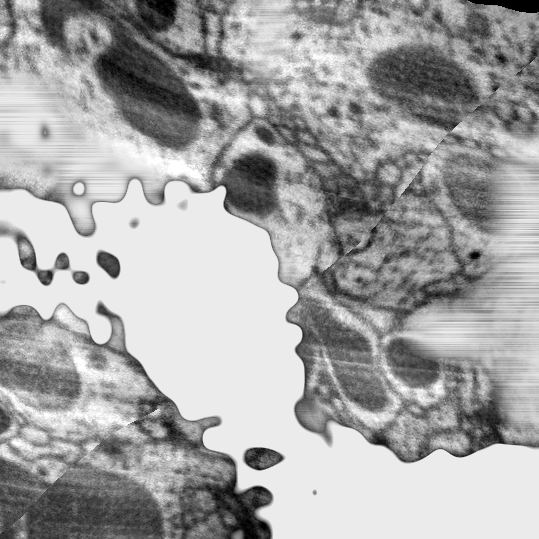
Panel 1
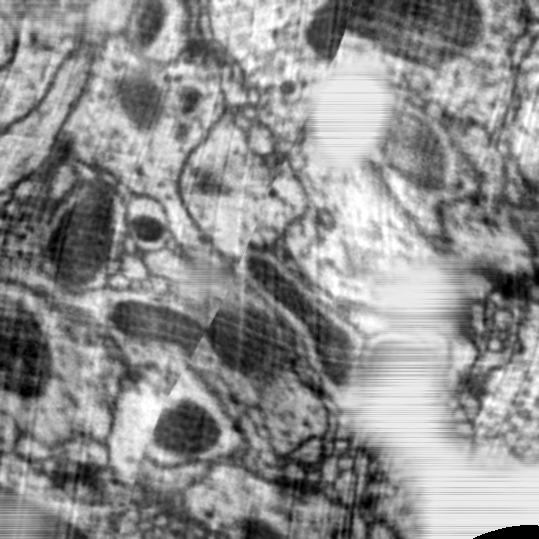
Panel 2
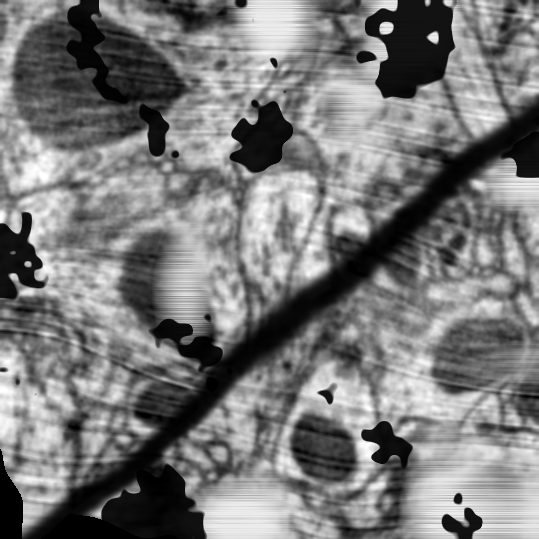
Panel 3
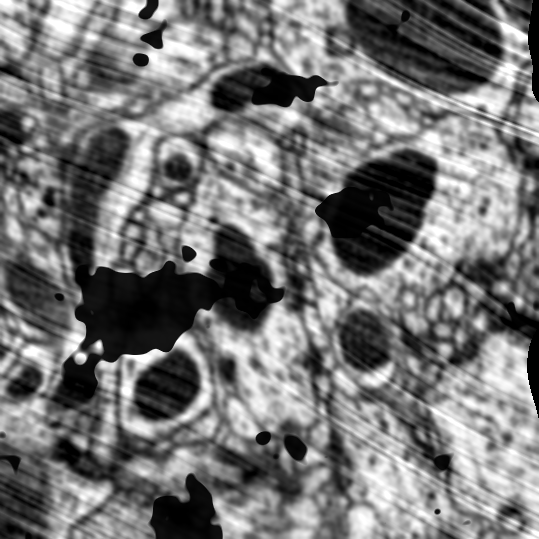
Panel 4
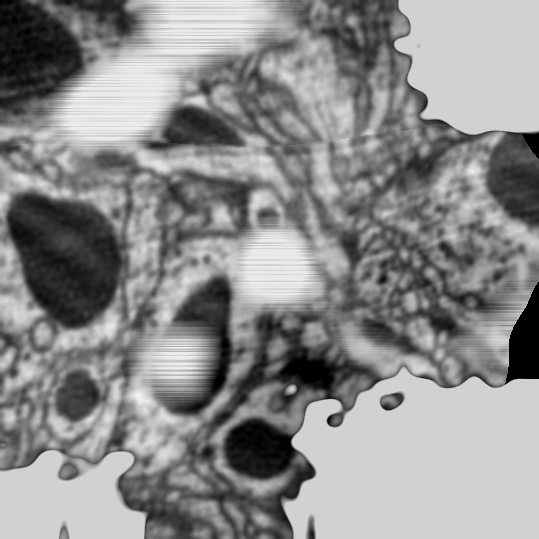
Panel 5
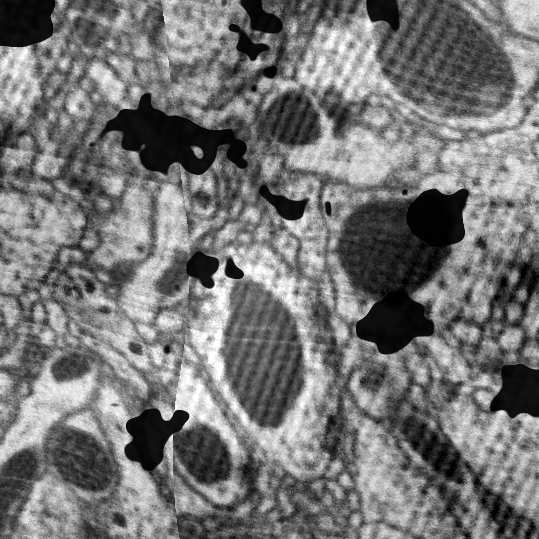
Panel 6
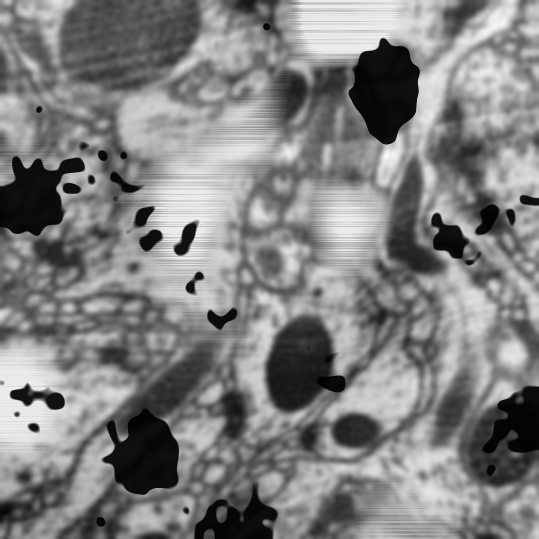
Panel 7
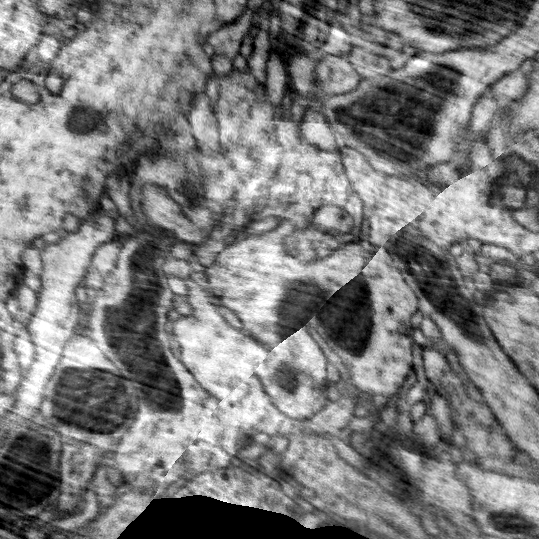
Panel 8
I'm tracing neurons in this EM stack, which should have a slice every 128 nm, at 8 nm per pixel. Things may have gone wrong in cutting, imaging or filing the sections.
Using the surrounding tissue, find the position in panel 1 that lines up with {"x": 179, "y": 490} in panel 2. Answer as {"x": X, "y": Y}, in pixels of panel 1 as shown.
{"x": 220, "y": 486}

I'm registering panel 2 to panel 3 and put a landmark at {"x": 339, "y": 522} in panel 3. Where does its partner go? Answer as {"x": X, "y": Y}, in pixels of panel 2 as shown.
{"x": 171, "y": 499}

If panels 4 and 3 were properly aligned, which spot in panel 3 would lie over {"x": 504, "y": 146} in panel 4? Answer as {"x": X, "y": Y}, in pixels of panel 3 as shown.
{"x": 9, "y": 215}

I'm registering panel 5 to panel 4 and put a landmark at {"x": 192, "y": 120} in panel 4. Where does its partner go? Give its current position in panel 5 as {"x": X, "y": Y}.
{"x": 252, "y": 172}

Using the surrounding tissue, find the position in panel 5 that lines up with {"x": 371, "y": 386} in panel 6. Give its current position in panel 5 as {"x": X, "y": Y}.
{"x": 86, "y": 408}

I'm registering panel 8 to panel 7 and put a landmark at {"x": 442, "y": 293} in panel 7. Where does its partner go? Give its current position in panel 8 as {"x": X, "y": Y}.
{"x": 150, "y": 269}

